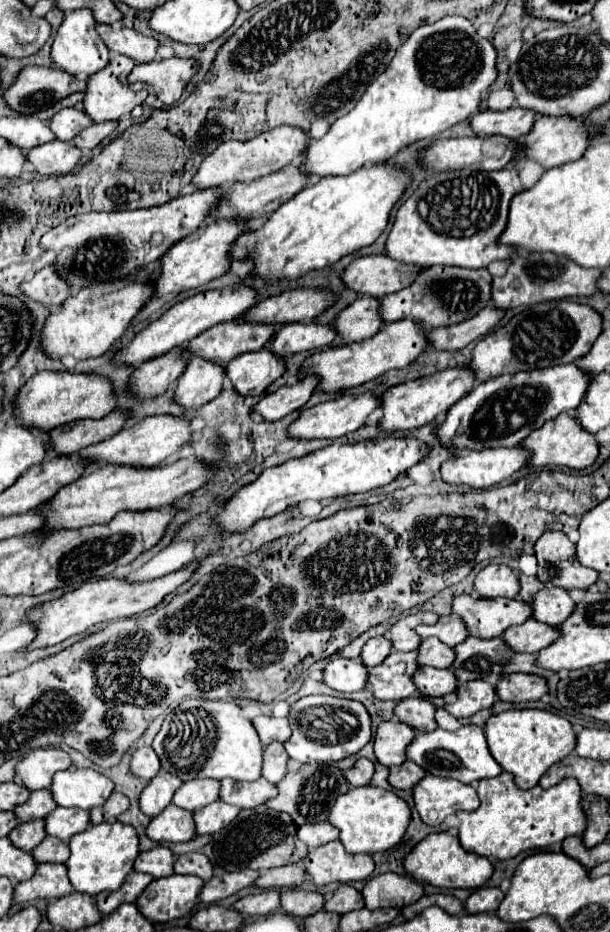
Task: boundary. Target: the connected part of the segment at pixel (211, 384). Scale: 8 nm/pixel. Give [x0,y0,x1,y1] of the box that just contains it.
[176,357,224,407]

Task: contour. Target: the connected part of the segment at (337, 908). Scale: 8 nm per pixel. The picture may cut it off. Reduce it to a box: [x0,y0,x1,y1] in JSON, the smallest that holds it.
[324,885,364,915]

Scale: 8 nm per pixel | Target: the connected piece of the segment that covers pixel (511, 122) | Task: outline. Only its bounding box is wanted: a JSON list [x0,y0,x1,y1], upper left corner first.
[472,107,538,139]

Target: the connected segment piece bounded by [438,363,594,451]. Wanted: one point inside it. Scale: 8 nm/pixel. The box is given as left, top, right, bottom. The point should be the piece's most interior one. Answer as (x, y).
(502, 412)

